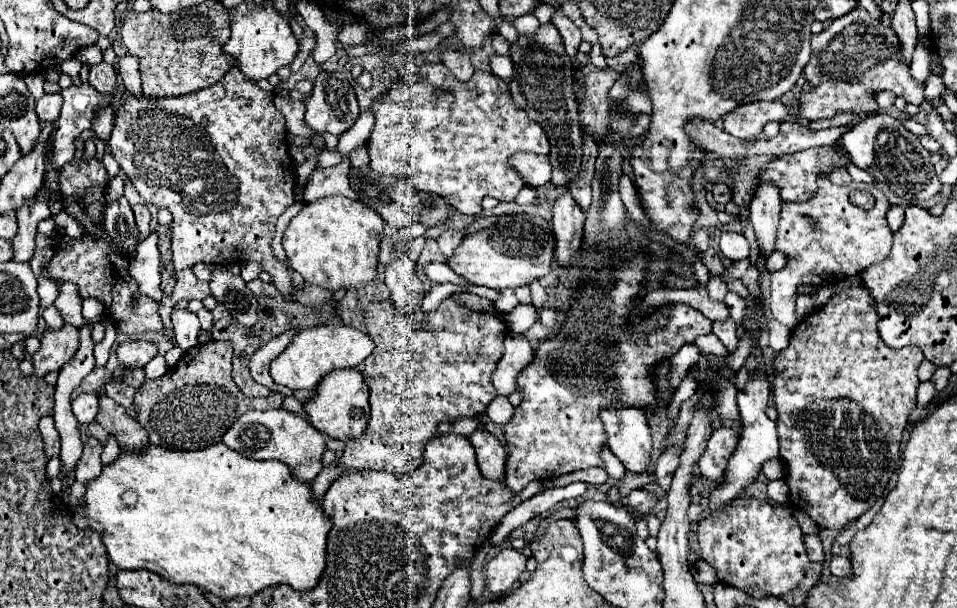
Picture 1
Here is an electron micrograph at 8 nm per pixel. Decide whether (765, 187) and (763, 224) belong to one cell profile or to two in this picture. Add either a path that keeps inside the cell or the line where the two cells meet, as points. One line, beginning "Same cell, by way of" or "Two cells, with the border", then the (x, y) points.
Same cell, by way of (768, 216)

